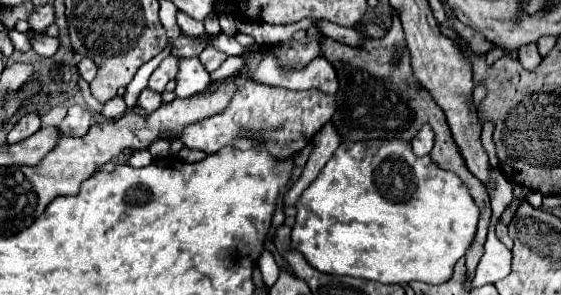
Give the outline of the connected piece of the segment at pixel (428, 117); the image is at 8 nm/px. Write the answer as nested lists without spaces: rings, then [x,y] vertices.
[[[398,19],[390,27],[386,37],[382,37],[380,41],[364,41],[360,47],[350,47],[350,45],[332,41],[330,37],[322,39],[322,53],[334,65],[334,69],[338,73],[338,85],[340,85],[336,95],[334,95],[336,111],[334,111],[334,117],[330,119],[330,123],[334,125],[334,129],[338,131],[338,135],[342,139],[350,139],[350,141],[396,139],[398,131],[418,131],[418,129],[422,129],[424,123],[428,123],[432,127],[432,131],[434,131],[432,161],[440,167],[444,165],[446,171],[454,171],[466,183],[474,203],[480,209],[480,221],[478,221],[476,237],[474,237],[474,241],[472,241],[472,245],[466,253],[468,277],[472,279],[474,271],[476,271],[476,265],[478,265],[478,261],[484,253],[484,241],[486,241],[488,223],[490,223],[490,199],[488,199],[488,193],[486,193],[482,181],[478,181],[466,169],[466,163],[462,161],[460,149],[450,135],[450,129],[448,129],[448,123],[446,123],[446,117],[444,117],[442,109],[432,101],[432,97],[426,89],[418,87],[418,81],[412,75],[410,57],[406,55],[406,59],[390,75],[392,45],[402,43],[402,41],[404,41],[402,25],[398,23]]]

